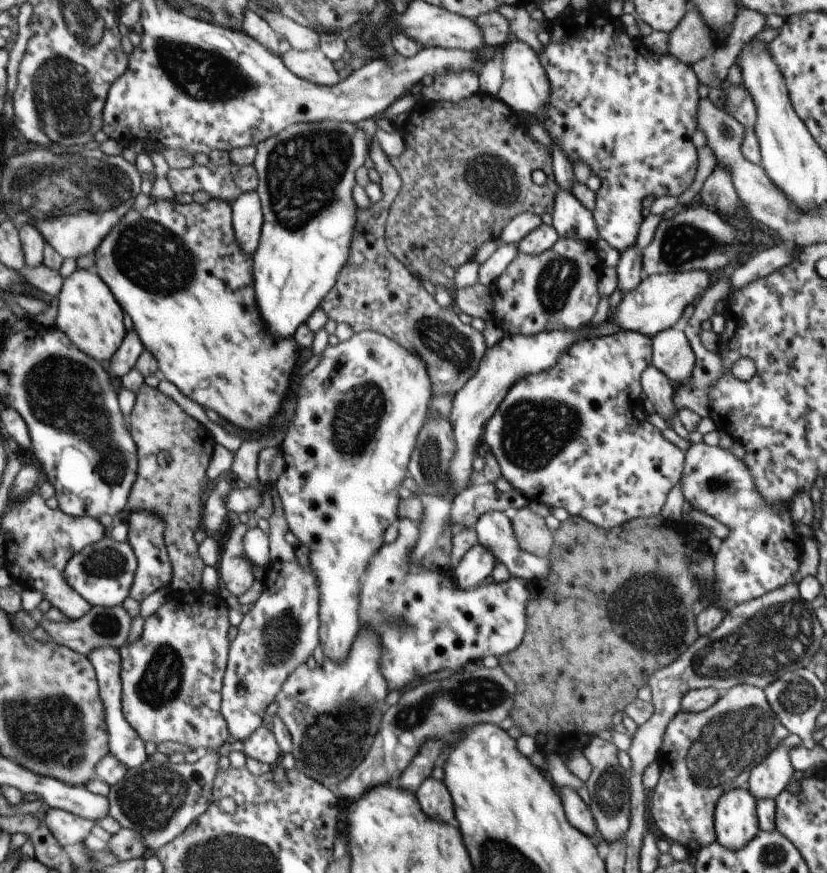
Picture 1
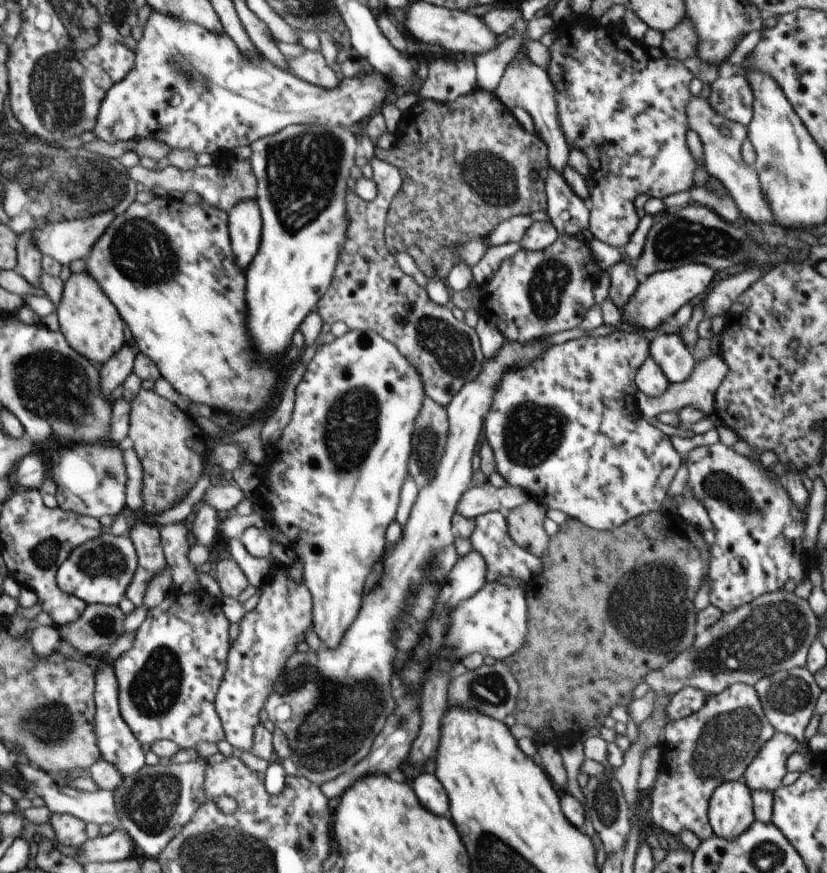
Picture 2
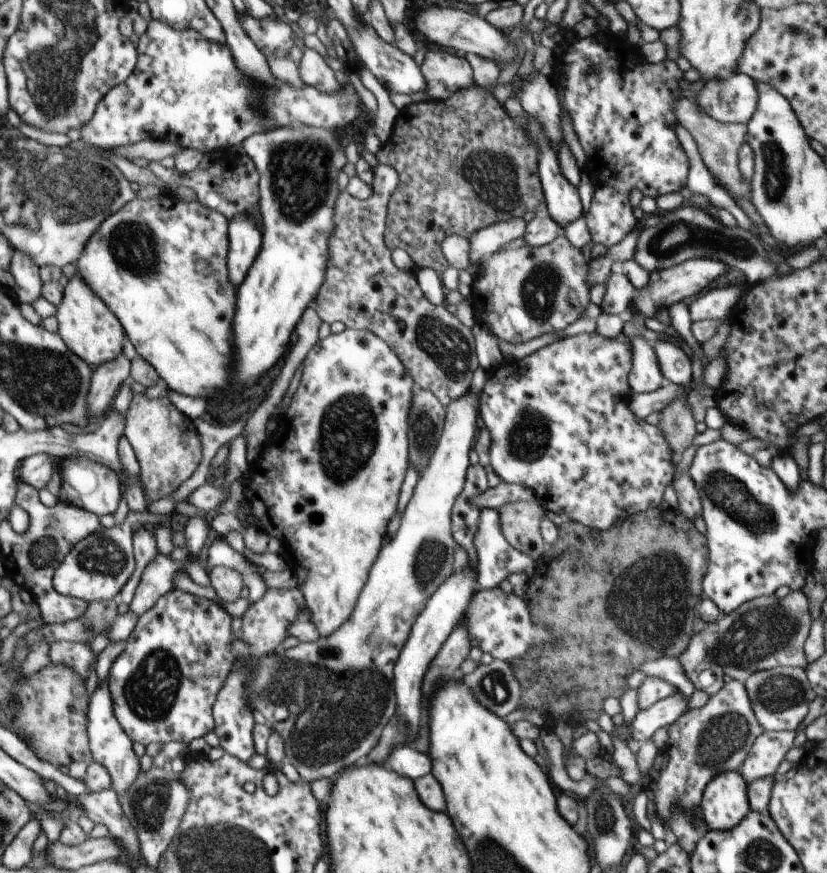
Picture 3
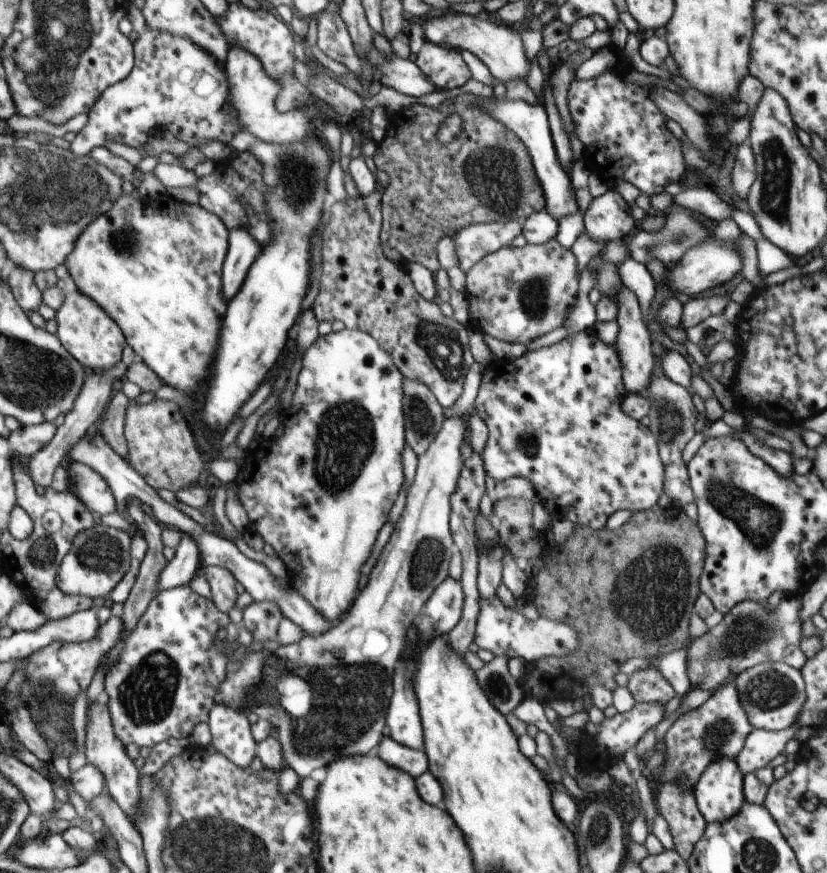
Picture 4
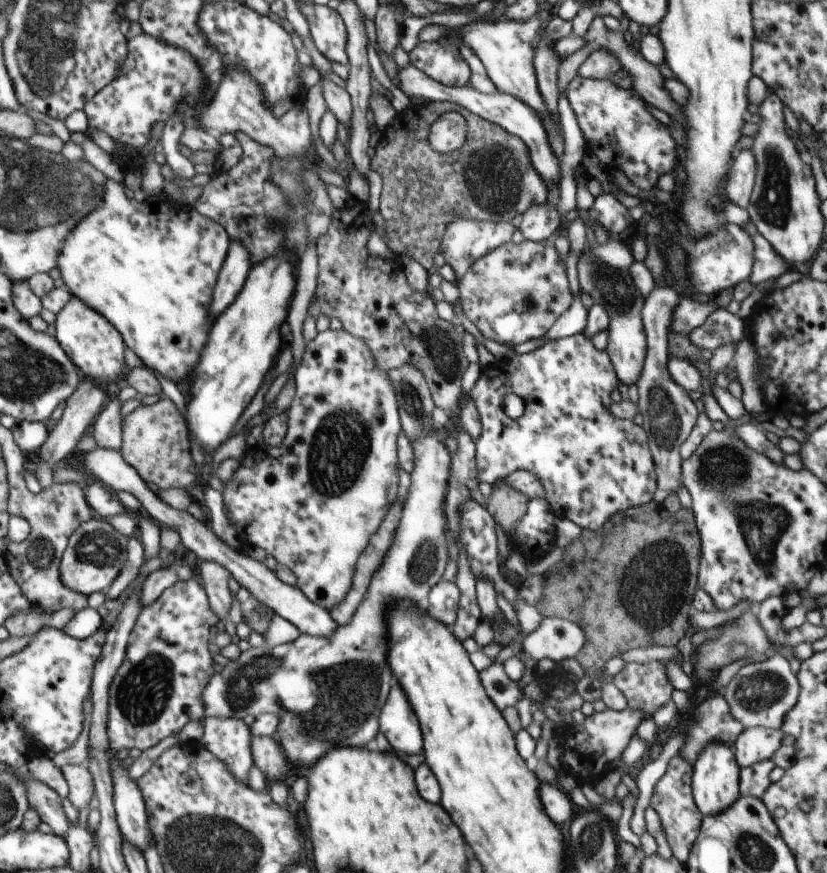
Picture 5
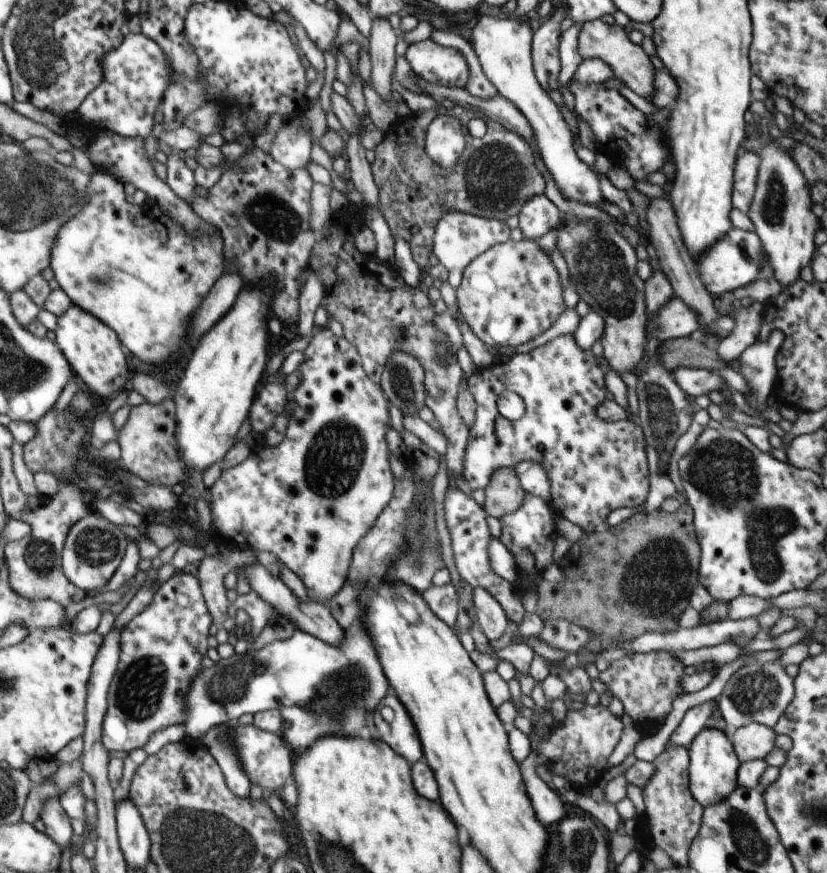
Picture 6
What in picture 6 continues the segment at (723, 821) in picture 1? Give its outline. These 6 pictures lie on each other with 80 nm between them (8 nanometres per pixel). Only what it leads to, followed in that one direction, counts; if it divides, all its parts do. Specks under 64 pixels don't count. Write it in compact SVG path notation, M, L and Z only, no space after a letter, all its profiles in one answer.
M708 726L703 728L687 747L690 792L703 808L723 801L737 789L737 772L741 762L734 752L730 735L729 732Z

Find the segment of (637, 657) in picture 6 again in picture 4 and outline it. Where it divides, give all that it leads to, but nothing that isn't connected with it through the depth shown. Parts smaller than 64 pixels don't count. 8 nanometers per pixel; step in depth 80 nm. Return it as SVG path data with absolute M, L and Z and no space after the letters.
M656 669L639 670L631 674L627 688L638 704L666 704L676 695L674 687Z

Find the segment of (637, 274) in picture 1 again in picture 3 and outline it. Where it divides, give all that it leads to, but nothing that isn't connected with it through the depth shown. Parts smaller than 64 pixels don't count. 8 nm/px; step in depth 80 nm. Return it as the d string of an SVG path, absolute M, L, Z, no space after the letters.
M614 261L606 284L605 295L600 304L601 310L611 315L620 315L626 318L635 294L635 286L624 274L623 262Z

